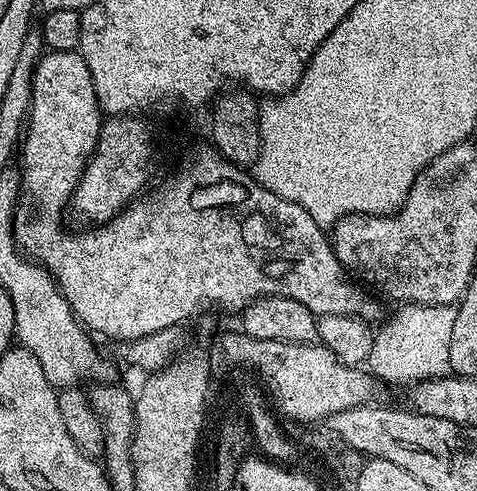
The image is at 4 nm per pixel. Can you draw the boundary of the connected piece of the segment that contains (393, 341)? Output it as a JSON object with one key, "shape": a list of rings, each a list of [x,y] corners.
{"shape":[[[403,304],[398,309],[399,311],[391,319],[388,317],[378,327],[380,330],[374,331],[375,339],[365,363],[366,369],[380,383],[414,384],[427,382],[430,378],[448,377],[452,373],[449,360],[449,336],[453,336],[456,307]]]}

